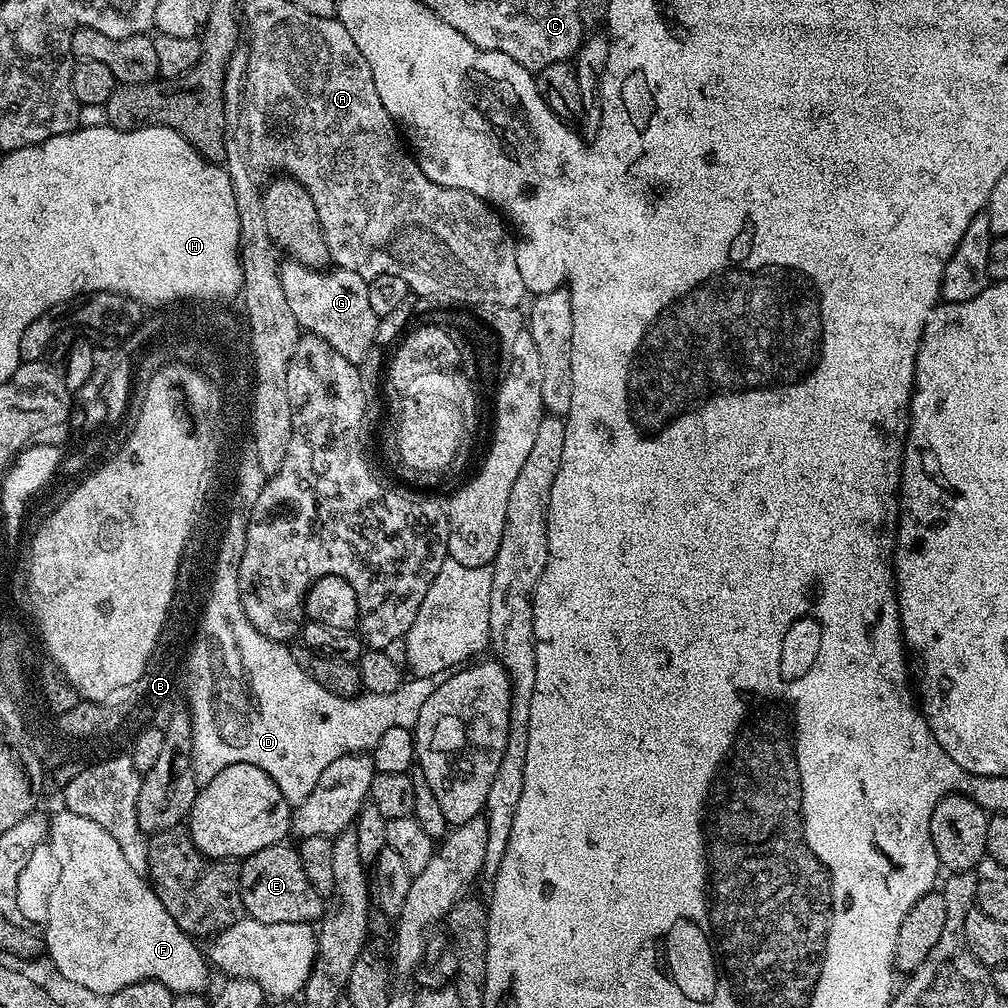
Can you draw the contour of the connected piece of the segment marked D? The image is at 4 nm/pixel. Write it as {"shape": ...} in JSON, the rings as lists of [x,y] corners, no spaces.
{"shape":[[[230,570],[218,574],[217,585],[220,590],[213,597],[213,600],[209,601],[208,616],[205,616],[202,635],[199,644],[196,644],[195,655],[192,656],[189,666],[191,671],[191,693],[194,697],[193,705],[196,707],[196,721],[192,727],[192,750],[190,753],[192,769],[196,775],[197,785],[203,786],[209,778],[218,774],[218,770],[222,770],[231,764],[258,766],[258,770],[266,770],[266,774],[270,774],[270,778],[274,778],[274,786],[278,786],[278,790],[282,790],[282,798],[286,798],[288,804],[295,806],[304,801],[306,794],[310,794],[310,790],[314,790],[322,770],[326,770],[326,766],[330,766],[330,762],[334,762],[334,758],[342,758],[349,754],[367,753],[378,742],[378,738],[382,738],[382,734],[386,734],[386,730],[390,730],[394,726],[415,729],[418,714],[422,710],[422,702],[426,702],[426,698],[430,698],[430,694],[436,689],[437,681],[431,676],[418,676],[409,679],[409,684],[408,681],[401,683],[398,690],[381,696],[360,694],[355,698],[339,697],[338,694],[332,694],[330,691],[324,690],[306,671],[306,668],[299,663],[297,657],[284,649],[287,647],[283,643],[274,641],[266,634],[259,632],[254,626],[254,622],[250,622],[250,618],[246,618],[246,610],[242,606],[242,598],[240,597],[240,583],[233,580],[235,574],[236,572]]]}

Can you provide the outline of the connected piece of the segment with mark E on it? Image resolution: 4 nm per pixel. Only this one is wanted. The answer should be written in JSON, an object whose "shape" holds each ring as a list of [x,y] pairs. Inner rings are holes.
{"shape":[[[288,842],[266,846],[243,857],[239,869],[240,900],[251,919],[267,924],[307,924],[325,915],[326,904],[312,885],[313,877],[306,874],[299,851]]]}

